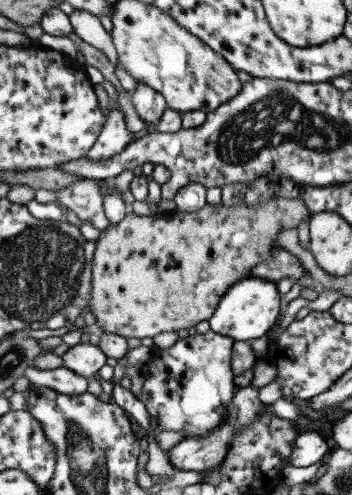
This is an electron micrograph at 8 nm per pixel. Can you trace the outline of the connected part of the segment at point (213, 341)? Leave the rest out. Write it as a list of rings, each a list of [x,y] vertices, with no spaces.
[[[212,329],[206,333],[189,335],[179,338],[174,345],[164,350],[156,351],[153,360],[142,366],[144,384],[142,394],[138,397],[146,406],[148,414],[158,418],[155,425],[156,432],[160,430],[173,430],[185,432],[185,438],[196,435],[208,435],[214,427],[220,425],[228,413],[228,403],[232,401],[237,390],[236,377],[231,368],[231,354],[234,339],[222,336]]]

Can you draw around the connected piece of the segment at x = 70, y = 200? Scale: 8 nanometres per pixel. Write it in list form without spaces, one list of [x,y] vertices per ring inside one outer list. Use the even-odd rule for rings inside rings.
[[[95,179],[78,180],[68,188],[57,192],[50,190],[37,190],[34,199],[40,204],[63,204],[73,210],[84,223],[90,222],[100,231],[104,230],[110,222],[106,218],[103,207],[103,196],[100,192],[100,182]]]

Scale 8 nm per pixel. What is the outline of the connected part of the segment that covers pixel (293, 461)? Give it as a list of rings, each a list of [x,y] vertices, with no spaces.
[[[316,430],[300,432],[294,439],[289,466],[304,468],[321,463],[333,449],[325,434]]]

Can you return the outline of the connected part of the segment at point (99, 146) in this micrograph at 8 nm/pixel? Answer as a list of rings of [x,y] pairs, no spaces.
[[[118,100],[114,105],[110,102],[110,114],[107,120],[102,124],[102,130],[96,139],[96,142],[90,147],[85,158],[90,158],[92,162],[106,160],[116,154],[120,154],[134,139],[134,134],[130,132],[124,121]]]

